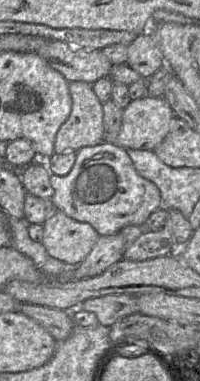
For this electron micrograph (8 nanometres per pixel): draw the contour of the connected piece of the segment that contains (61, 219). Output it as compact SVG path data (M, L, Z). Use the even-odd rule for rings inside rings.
M55 210L43 226L42 244L47 252L71 266L80 264L100 237L92 225L77 221L60 210Z

